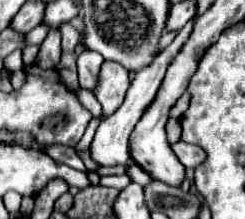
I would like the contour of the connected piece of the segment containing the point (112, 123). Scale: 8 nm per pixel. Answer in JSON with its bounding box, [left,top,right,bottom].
[89,19,195,167]

